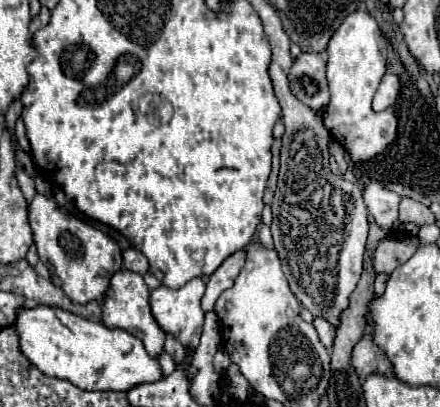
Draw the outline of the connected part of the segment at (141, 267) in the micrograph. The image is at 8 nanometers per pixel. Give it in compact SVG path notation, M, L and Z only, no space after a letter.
M129 247L127 251L123 251L123 269L145 275L149 271L149 261L145 259L145 255L133 247Z

